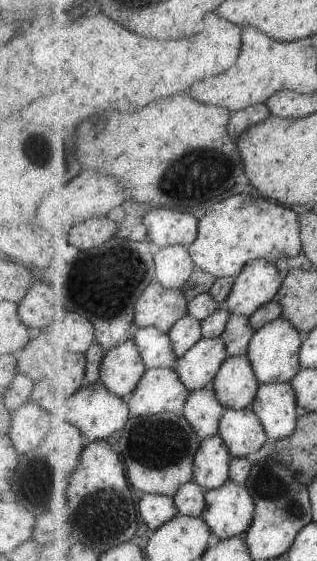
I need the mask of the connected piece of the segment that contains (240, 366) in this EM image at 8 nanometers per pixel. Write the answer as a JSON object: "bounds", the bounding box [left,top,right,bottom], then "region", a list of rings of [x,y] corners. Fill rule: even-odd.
{"bounds":[213,355,259,409],"region":[[[247,355],[229,357],[219,369],[213,387],[226,408],[242,409],[256,399],[259,379]]]}

